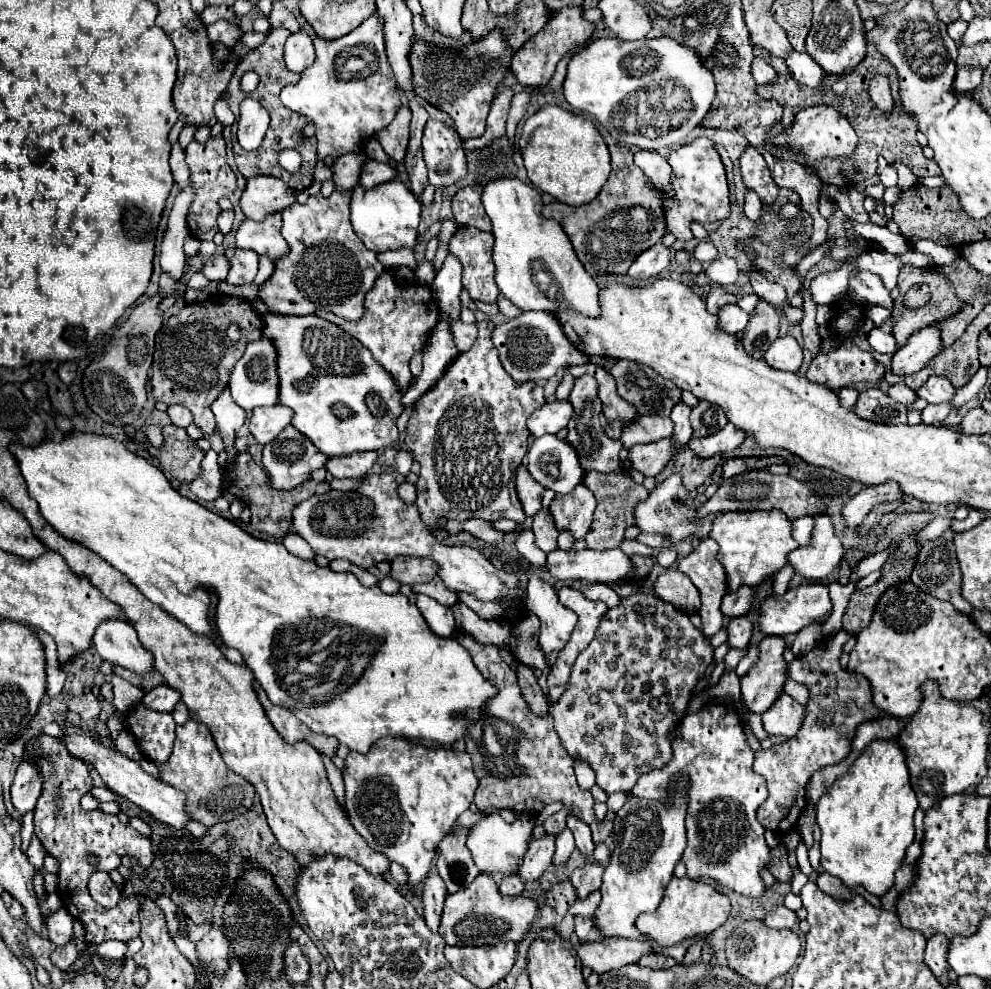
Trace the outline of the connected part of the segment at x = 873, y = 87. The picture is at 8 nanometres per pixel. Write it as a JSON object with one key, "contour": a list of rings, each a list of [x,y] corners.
{"contour":[[[880,74],[880,76],[872,78],[872,82],[870,82],[870,98],[886,114],[894,110],[894,98],[890,94],[890,82],[888,82],[886,76]]]}

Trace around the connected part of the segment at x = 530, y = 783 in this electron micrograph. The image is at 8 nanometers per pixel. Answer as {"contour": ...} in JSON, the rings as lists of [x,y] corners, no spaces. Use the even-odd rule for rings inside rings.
{"contour":[[[458,630],[456,640],[470,652],[476,668],[484,672],[484,676],[488,676],[500,690],[498,696],[488,702],[482,722],[472,724],[466,736],[466,752],[470,754],[480,780],[474,794],[474,804],[480,810],[494,806],[498,810],[522,814],[528,812],[528,806],[532,804],[546,806],[550,802],[562,802],[566,808],[570,808],[572,816],[592,824],[596,820],[594,798],[590,792],[580,790],[574,774],[574,760],[568,758],[568,752],[564,746],[560,746],[558,734],[552,726],[552,716],[538,716],[530,710],[522,698],[516,670],[504,662],[498,648],[478,644],[462,630]]]}

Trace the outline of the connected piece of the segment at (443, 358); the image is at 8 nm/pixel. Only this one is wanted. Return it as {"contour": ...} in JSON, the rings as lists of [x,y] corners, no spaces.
{"contour":[[[446,320],[438,322],[434,332],[430,334],[430,340],[424,346],[424,370],[418,378],[412,380],[412,386],[404,392],[402,404],[408,408],[416,400],[420,400],[430,390],[430,386],[434,386],[442,378],[446,366],[450,366],[452,360],[458,358],[458,354],[460,350],[454,344],[450,324]]]}

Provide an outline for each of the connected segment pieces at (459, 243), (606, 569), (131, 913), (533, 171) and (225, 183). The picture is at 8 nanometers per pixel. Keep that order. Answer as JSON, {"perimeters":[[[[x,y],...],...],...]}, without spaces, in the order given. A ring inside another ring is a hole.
{"perimeters":[[[[460,226],[448,242],[448,254],[456,256],[462,264],[462,284],[472,300],[496,304],[500,290],[494,282],[490,232],[472,226]]],[[[560,550],[548,554],[546,570],[556,580],[588,580],[612,584],[630,576],[630,558],[620,550]]],[[[38,734],[26,742],[26,760],[36,762],[40,766],[40,776],[44,778],[42,794],[34,808],[34,834],[40,838],[42,846],[50,856],[54,856],[60,864],[58,870],[58,896],[64,908],[82,922],[86,930],[86,942],[102,944],[106,940],[132,940],[140,934],[140,894],[124,896],[114,910],[106,910],[96,904],[88,894],[88,878],[94,870],[116,870],[122,864],[124,856],[136,858],[144,870],[150,868],[154,854],[148,838],[142,838],[132,826],[126,826],[118,820],[118,816],[106,814],[102,810],[86,812],[80,808],[80,798],[94,788],[88,766],[82,760],[76,760],[68,754],[60,738],[52,738],[48,734]],[[90,854],[98,858],[98,862],[90,864]]],[[[544,106],[524,122],[522,136],[520,136],[520,152],[522,152],[530,182],[542,192],[552,194],[554,198],[570,206],[582,206],[592,202],[602,190],[610,174],[610,154],[600,132],[594,128],[594,124],[586,116],[572,114],[560,106]]],[[[224,136],[218,138],[210,138],[208,142],[200,144],[196,140],[192,140],[186,146],[186,162],[190,166],[190,182],[196,184],[196,198],[190,206],[190,214],[188,214],[188,228],[190,234],[198,240],[212,240],[218,232],[218,216],[222,212],[222,208],[218,206],[220,198],[230,198],[236,190],[236,176],[230,170],[228,162],[226,162],[226,142]]]]}

